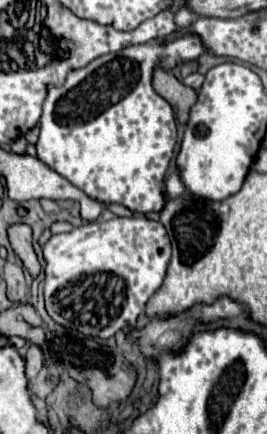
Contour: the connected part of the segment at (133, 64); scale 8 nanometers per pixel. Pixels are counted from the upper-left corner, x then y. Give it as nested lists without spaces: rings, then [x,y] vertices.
[[[186,34],[164,46],[160,44],[128,46],[122,48],[120,52],[98,56],[84,68],[72,70],[62,86],[48,88],[40,118],[40,138],[36,144],[38,158],[48,168],[52,168],[68,182],[84,190],[90,198],[102,204],[118,202],[136,214],[150,214],[150,212],[158,214],[168,202],[164,176],[174,156],[178,130],[172,106],[152,88],[152,70],[158,64],[170,70],[178,64],[178,60],[196,60],[202,52],[204,46],[198,40],[198,36]]]

